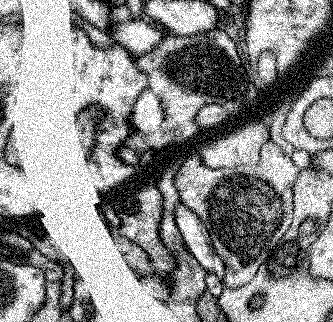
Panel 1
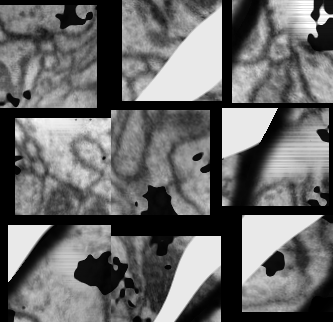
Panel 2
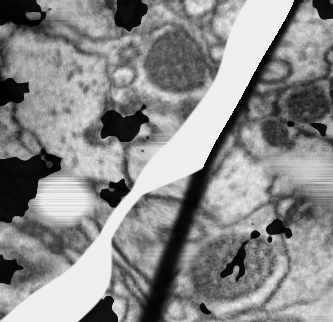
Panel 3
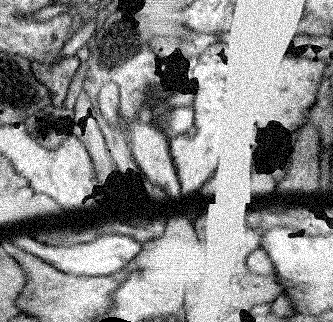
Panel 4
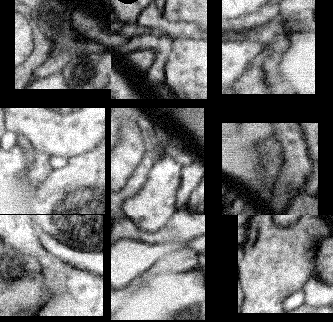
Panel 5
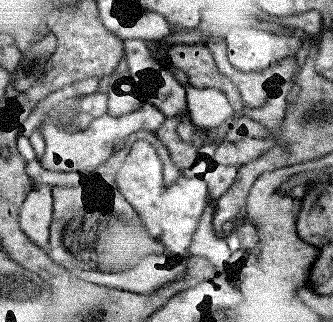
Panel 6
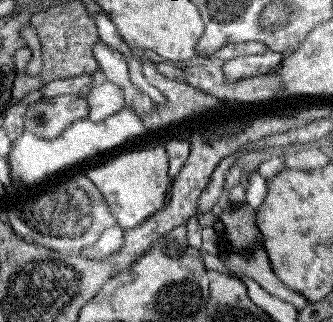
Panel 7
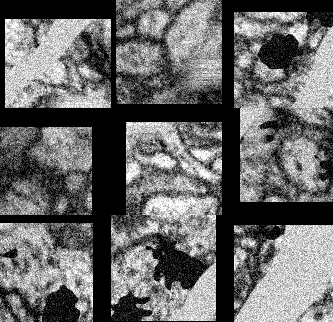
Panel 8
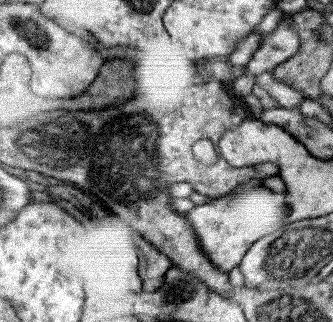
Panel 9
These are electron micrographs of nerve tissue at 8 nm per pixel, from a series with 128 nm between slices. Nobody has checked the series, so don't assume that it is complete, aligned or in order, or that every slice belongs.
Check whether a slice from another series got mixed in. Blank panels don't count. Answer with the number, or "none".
8

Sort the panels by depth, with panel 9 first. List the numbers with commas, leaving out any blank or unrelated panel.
9, 7, 6, 5, 4, 3, 2, 1

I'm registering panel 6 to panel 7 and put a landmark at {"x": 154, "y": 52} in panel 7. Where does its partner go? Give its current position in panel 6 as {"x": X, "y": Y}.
{"x": 170, "y": 31}

